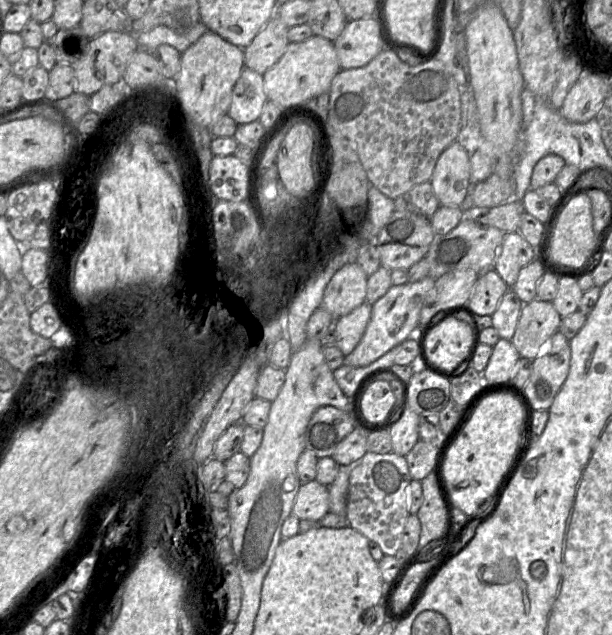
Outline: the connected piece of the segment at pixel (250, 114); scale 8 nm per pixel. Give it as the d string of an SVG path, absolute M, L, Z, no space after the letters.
M244 67L233 88L227 114L237 124L256 121L267 100L263 75Z

